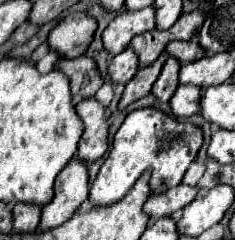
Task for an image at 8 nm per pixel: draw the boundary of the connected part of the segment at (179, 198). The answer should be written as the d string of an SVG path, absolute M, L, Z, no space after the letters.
M178 184L158 196L150 196L148 202L144 204L144 212L152 220L172 216L172 214L180 212L186 204L190 204L190 200L194 200L196 194L198 194L198 188Z

